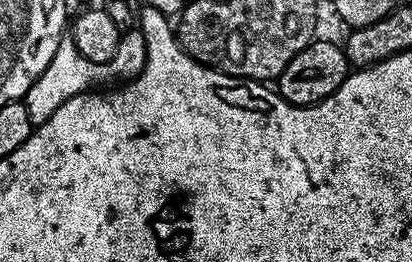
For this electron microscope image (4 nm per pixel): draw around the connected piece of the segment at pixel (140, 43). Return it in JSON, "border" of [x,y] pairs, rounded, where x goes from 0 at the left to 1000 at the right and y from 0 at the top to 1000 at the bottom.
{"border":[[[333,103],[318,111],[318,126],[299,122],[289,137],[282,210],[260,248],[223,240],[214,225],[204,225],[204,210],[194,210],[194,195],[184,195],[167,134],[153,137],[148,164],[136,179],[136,210],[126,210],[117,256],[107,256],[107,271],[63,351],[58,397],[75,481],[104,477],[126,439],[126,424],[136,424],[136,408],[146,408],[146,393],[165,393],[165,378],[175,378],[184,363],[221,351],[231,332],[245,328],[238,324],[245,309],[267,309],[274,294],[296,294],[294,302],[333,294],[354,237],[354,153],[342,111]]]}

